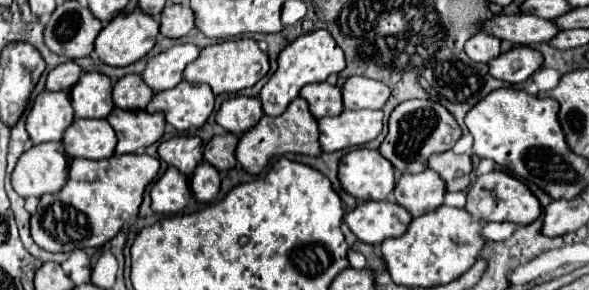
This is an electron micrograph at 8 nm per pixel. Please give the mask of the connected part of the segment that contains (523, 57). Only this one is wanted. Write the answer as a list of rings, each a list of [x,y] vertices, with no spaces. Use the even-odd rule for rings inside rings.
[[[516,46],[510,52],[504,52],[488,62],[490,74],[510,84],[528,80],[536,70],[542,68],[542,64],[544,64],[544,56],[530,46]]]

